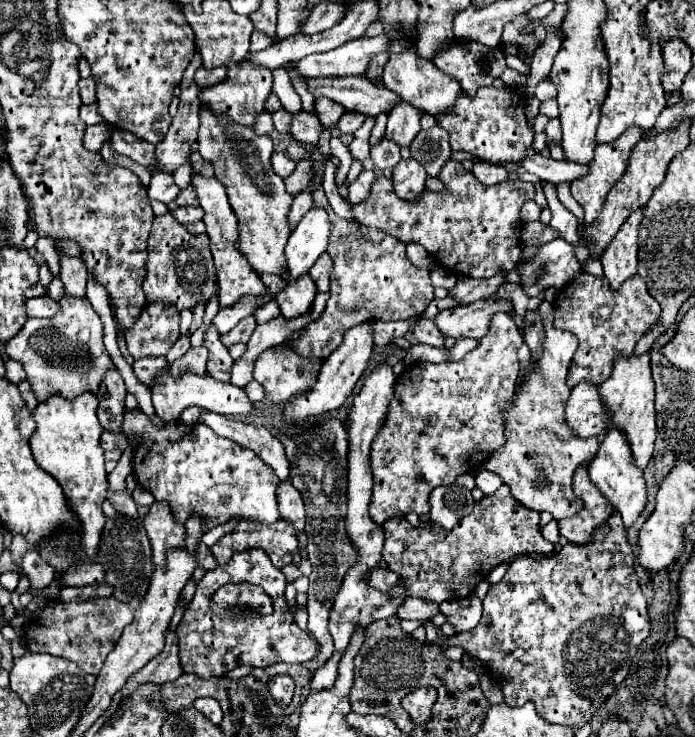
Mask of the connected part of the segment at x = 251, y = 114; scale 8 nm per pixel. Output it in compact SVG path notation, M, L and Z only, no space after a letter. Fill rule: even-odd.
M245 59L229 67L229 77L225 81L221 81L219 85L213 85L211 89L203 89L201 101L203 101L203 107L211 109L215 115L227 115L239 121L241 125L253 127L257 113L265 109L265 99L267 99L267 93L271 93L271 85L273 85L271 69L263 65L253 65L251 61Z

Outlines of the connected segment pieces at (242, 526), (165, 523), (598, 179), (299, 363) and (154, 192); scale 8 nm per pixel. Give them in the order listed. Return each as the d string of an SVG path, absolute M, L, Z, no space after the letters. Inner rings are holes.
M247 519L237 525L235 533L219 539L211 547L211 553L217 559L217 563L223 565L227 563L227 559L231 559L233 551L251 549L251 547L265 549L271 557L271 563L281 569L293 559L293 551L297 547L295 527L285 519L279 519L271 525Z
M155 501L149 507L143 525L153 547L155 565L163 565L167 549L183 547L183 525L175 521L173 511L165 501Z
M631 129L631 133L625 133L623 137L619 137L619 141L613 141L611 145L597 145L595 157L589 163L589 175L577 179L575 183L571 183L571 195L575 197L575 201L585 211L585 223L595 221L597 215L601 213L609 189L623 177L623 173L627 169L627 163L629 163L629 157L631 157L631 151L641 141L641 135L643 133L639 133L639 129Z
M281 343L281 345L265 349L257 357L253 377L265 387L265 399L269 399L273 403L279 403L279 401L289 401L289 399L305 393L307 389L311 389L311 385L317 381L319 369L321 369L321 359L301 357L291 347L287 347L287 343Z
M157 171L151 177L151 185L149 185L147 193L149 193L149 199L157 199L161 203L169 203L169 201L177 199L179 187L175 185L171 173L159 173Z

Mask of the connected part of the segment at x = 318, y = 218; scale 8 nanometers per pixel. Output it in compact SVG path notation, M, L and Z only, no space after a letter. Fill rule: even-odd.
M311 207L309 213L305 213L305 217L293 229L289 243L285 247L287 265L293 277L307 273L319 259L319 255L325 253L331 227L333 225L325 209Z

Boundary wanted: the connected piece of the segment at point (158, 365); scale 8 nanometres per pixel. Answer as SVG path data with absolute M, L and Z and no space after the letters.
M163 355L161 357L141 357L139 361L133 363L133 373L145 387L151 389L157 383L157 375L167 367L169 363Z

